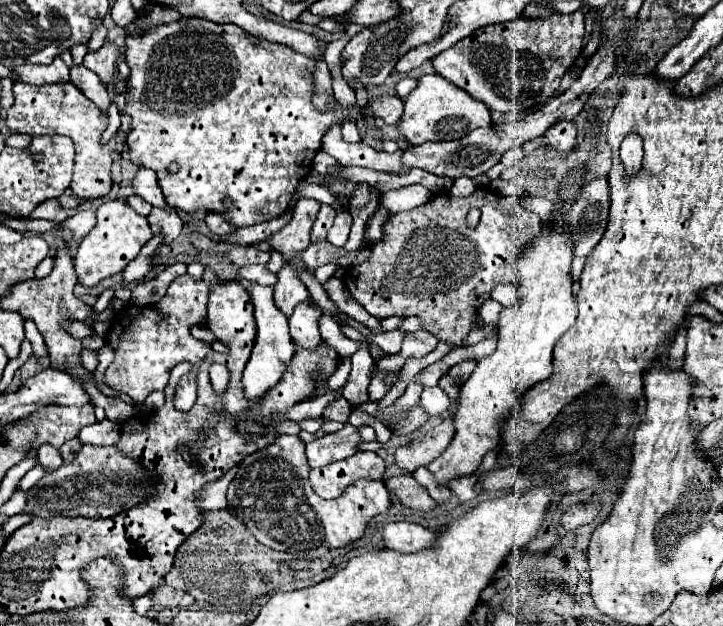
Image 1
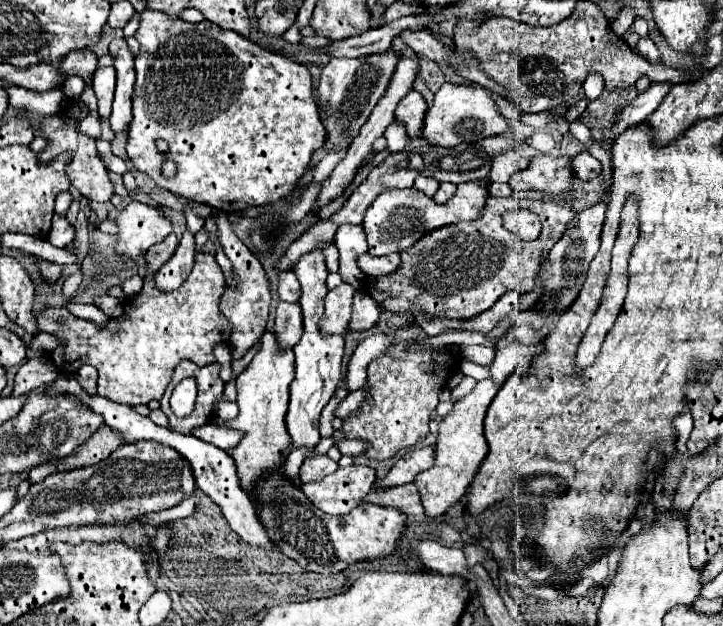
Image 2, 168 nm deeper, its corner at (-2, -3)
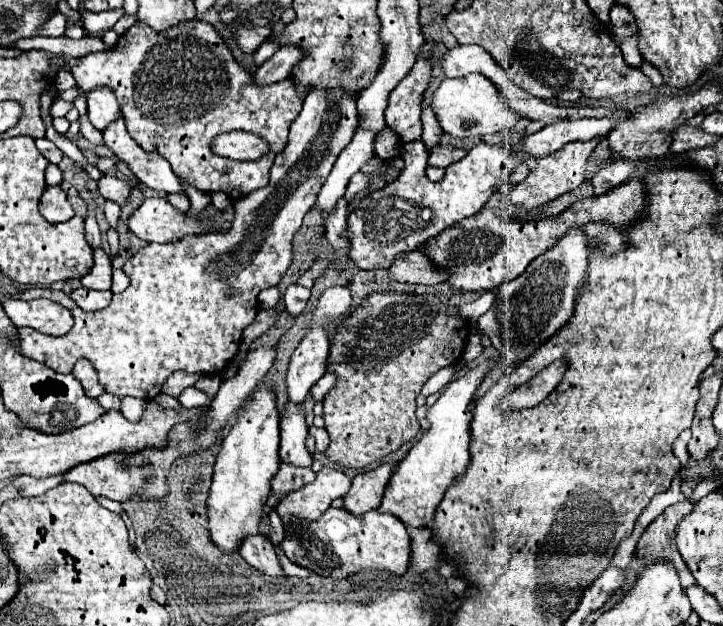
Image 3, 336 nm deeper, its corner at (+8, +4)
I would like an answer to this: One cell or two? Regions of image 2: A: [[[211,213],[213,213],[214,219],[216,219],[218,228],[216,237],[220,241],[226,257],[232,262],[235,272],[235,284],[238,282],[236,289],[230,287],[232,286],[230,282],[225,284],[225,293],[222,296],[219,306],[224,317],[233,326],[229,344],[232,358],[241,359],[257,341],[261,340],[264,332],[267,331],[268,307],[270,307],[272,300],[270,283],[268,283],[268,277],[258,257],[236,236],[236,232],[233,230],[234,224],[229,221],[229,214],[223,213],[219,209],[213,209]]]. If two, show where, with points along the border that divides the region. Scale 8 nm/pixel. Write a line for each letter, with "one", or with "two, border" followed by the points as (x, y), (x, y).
A: one

